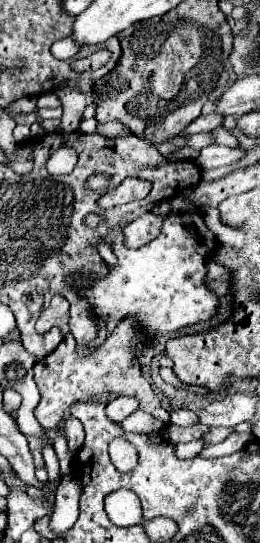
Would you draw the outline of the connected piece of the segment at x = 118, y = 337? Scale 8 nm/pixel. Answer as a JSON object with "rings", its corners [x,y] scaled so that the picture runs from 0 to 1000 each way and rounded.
{"rings":[[[496,593],[450,597],[427,619],[358,641],[304,645],[288,622],[258,611],[242,630],[204,645],[204,652],[173,656],[135,670],[135,703],[158,722],[158,740],[135,751],[135,770],[165,788],[227,788],[250,773],[258,755],[273,744],[304,737],[342,737],[358,729],[388,729],[396,722],[473,726],[473,729],[519,729],[550,740],[550,755],[588,762],[596,770],[627,777],[658,777],[642,755],[612,751],[612,733],[588,722],[565,696],[542,689],[542,670],[519,663],[535,634],[558,630],[542,611],[527,611],[519,600],[496,600]]]}

